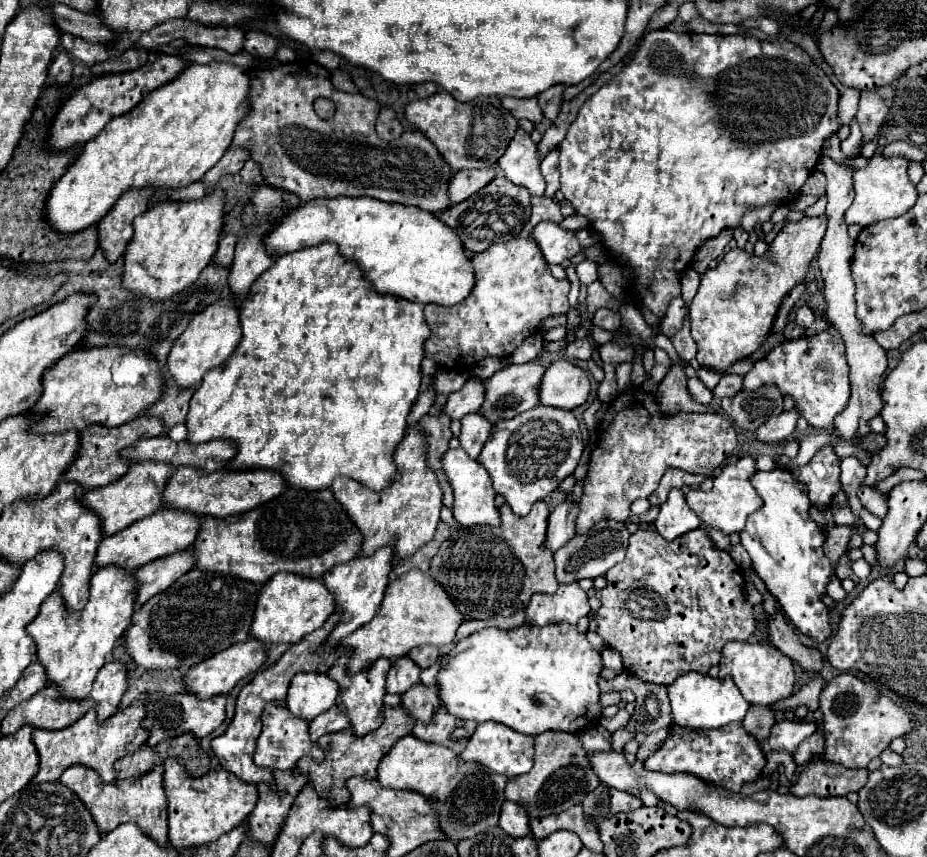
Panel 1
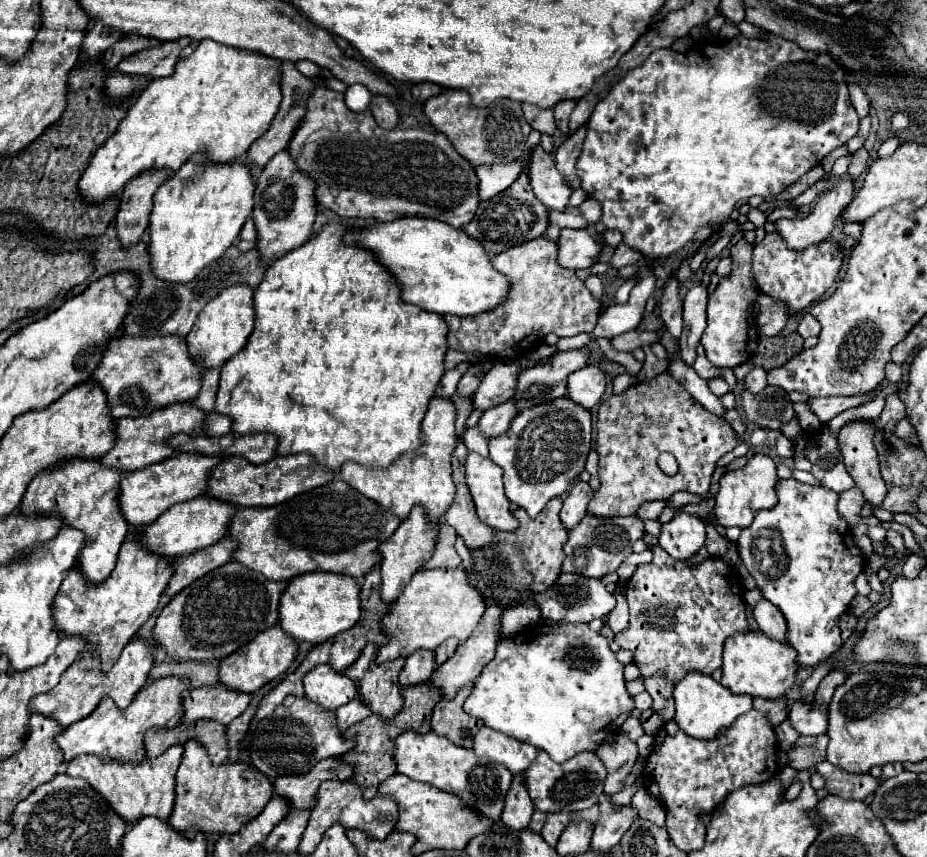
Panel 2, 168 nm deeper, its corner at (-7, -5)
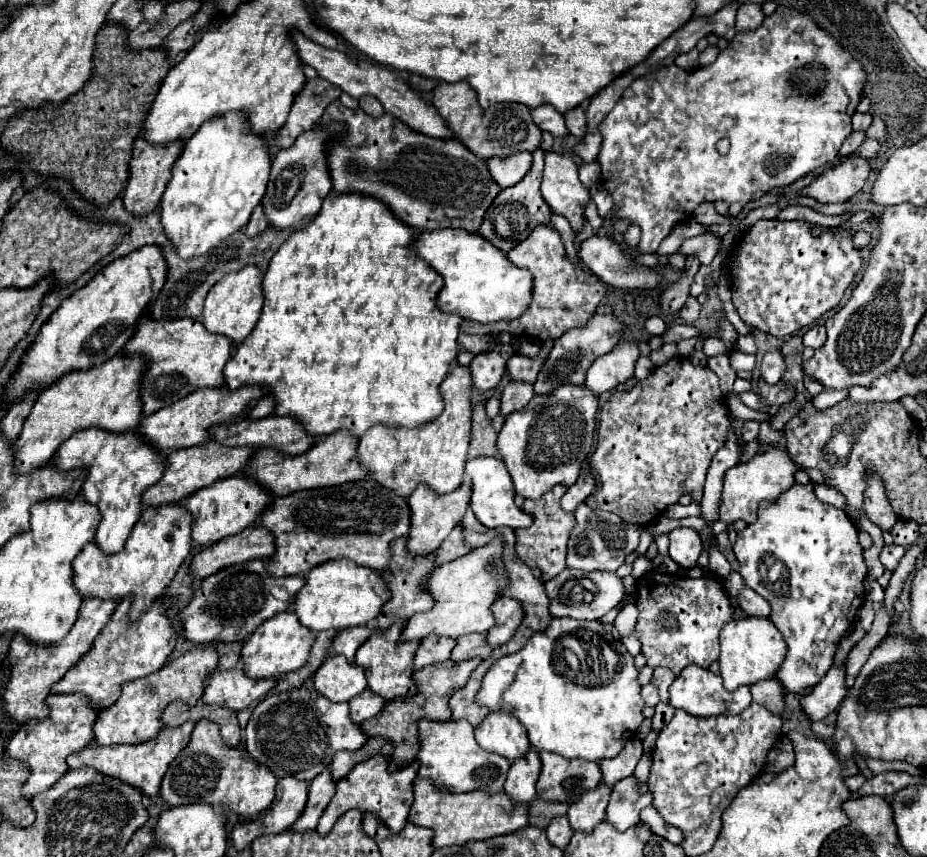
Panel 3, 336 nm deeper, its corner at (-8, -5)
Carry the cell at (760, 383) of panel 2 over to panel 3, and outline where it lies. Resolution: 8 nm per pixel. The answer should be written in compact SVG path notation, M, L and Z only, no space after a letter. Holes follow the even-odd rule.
M768 351L762 359L762 365L760 365L760 371L762 371L762 377L766 379L766 383L778 383L784 375L784 357L780 351Z

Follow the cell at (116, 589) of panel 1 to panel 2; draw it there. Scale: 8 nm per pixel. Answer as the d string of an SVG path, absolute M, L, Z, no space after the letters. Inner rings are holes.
M137 537L127 539L119 551L113 573L101 585L89 587L77 569L65 577L53 601L53 621L57 633L61 637L81 637L87 645L99 651L101 673L107 673L119 659L123 647L135 637L137 629L157 609L159 597L165 591L171 573L169 559L143 549L137 543Z

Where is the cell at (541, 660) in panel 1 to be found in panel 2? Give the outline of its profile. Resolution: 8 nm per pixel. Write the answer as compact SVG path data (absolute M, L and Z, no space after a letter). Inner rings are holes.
M585 623L537 625L519 633L519 637L501 639L497 643L495 657L483 667L463 705L467 715L481 719L491 729L503 731L547 751L557 763L563 763L581 751L595 751L603 741L617 733L631 709L633 699L625 689L623 665L609 649L609 641L591 631Z

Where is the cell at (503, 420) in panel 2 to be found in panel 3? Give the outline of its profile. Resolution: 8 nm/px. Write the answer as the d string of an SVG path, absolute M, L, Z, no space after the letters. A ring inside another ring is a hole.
M510 381L502 391L502 405L500 415L508 417L514 411L520 411L528 405L528 401L534 397L534 387L524 381Z

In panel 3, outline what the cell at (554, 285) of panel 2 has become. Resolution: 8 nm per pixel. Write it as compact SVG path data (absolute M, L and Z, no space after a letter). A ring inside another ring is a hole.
M540 225L538 229L534 229L532 235L528 235L520 245L516 245L508 253L508 259L514 261L516 267L528 269L534 275L534 297L532 297L528 311L520 319L508 321L508 323L500 321L500 323L482 325L482 323L474 323L474 321L464 321L462 333L490 335L490 333L508 331L516 337L528 337L528 339L536 339L536 341L546 341L550 337L558 339L566 331L586 325L586 321L596 313L598 303L606 295L606 285L594 273L590 273L582 265L574 265L568 259L560 233L550 225Z

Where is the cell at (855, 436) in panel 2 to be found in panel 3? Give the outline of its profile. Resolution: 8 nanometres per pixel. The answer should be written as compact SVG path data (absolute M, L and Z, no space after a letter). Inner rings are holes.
M868 477L868 489L864 491L864 511L866 517L878 525L882 531L890 531L892 525L898 521L896 513L892 511L886 493L884 493L884 483L878 477Z

